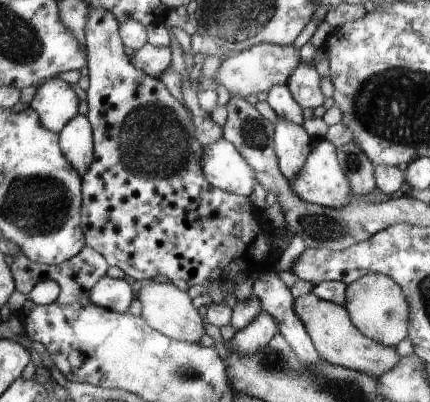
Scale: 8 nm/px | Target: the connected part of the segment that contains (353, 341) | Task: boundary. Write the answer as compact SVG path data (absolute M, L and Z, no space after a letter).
M312 292L295 298L294 308L296 314L304 323L319 356L325 358L328 362L349 369L358 369L378 378L380 375L394 369L402 360L402 357L396 351L396 347L368 338L355 325L347 307L344 305L325 301Z

